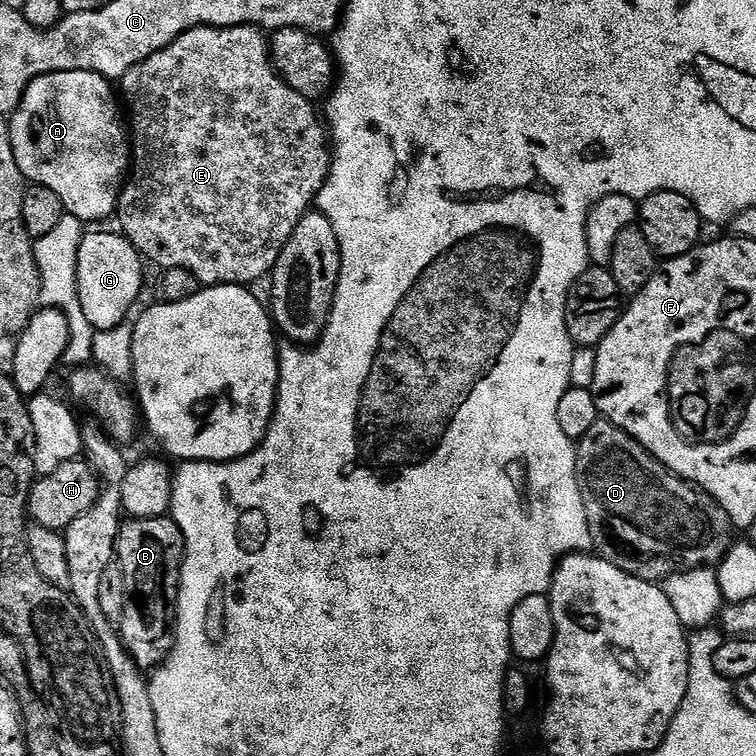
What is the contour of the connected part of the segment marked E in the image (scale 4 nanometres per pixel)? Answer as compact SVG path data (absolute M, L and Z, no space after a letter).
M239 24L233 28L191 28L188 32L184 32L174 42L170 42L168 46L162 50L158 50L150 58L143 60L138 66L134 66L127 74L122 77L122 85L124 84L124 92L122 88L122 100L126 105L126 112L132 115L132 124L130 120L130 175L127 177L126 183L120 189L120 200L116 203L115 215L120 216L119 231L126 239L132 243L140 252L141 257L145 261L157 264L157 269L165 268L181 268L182 270L190 270L190 274L194 274L194 278L198 278L201 285L211 286L213 284L243 284L245 286L255 285L255 280L260 280L271 273L273 266L278 262L278 258L282 254L282 250L286 246L286 242L290 238L290 234L294 230L294 226L298 226L298 222L303 218L304 213L313 207L316 195L319 194L324 179L328 176L330 167L330 140L326 135L325 125L316 117L313 101L307 100L305 96L300 96L294 90L290 90L290 86L286 86L286 82L280 77L280 73L272 67L272 58L270 55L270 40L261 29L251 24Z

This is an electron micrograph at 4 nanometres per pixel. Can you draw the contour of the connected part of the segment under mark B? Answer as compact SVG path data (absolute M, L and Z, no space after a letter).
M170 518L125 519L116 539L115 559L124 575L124 613L118 621L120 640L128 657L141 670L155 670L168 659L174 639L184 535Z

